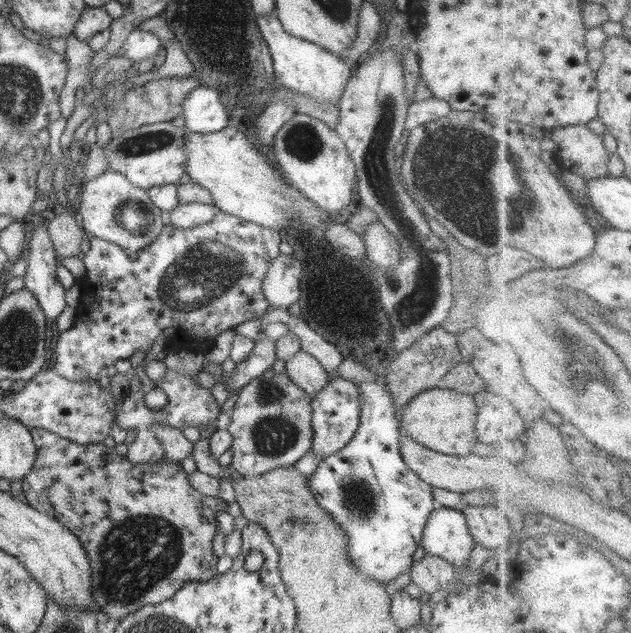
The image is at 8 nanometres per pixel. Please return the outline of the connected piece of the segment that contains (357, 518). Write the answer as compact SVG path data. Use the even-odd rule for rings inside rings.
M376 379L371 382L353 382L357 387L359 387L359 391L361 391L361 414L359 414L359 426L357 432L355 432L355 436L351 439L349 444L346 444L339 451L321 459L318 461L317 470L308 477L310 491L315 494L317 497L317 501L319 501L319 505L327 511L327 513L333 515L333 519L339 523L339 527L343 528L343 531L347 533L347 537L349 537L349 559L351 559L351 563L353 563L353 567L357 567L359 569L359 573L363 573L363 575L369 575L371 578L377 579L377 581L383 582L392 582L399 576L401 573L409 572L413 566L413 554L419 548L422 532L425 528L425 524L427 519L429 518L429 514L433 512L437 508L437 504L435 504L433 500L432 491L433 487L427 485L425 481L421 480L419 476L415 474L415 472L411 471L407 465L405 465L405 461L403 461L403 457L401 457L400 453L400 432L399 432L399 422L397 418L395 418L395 404L393 404L393 396L391 396L391 390L387 390L387 384L383 384L381 379Z

